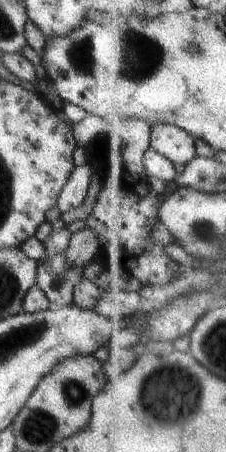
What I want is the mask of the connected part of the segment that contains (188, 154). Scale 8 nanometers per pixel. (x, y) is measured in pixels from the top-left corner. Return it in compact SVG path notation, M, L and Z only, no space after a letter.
M168 123L155 124L148 130L152 146L172 162L187 167L198 158L196 138L187 130Z

